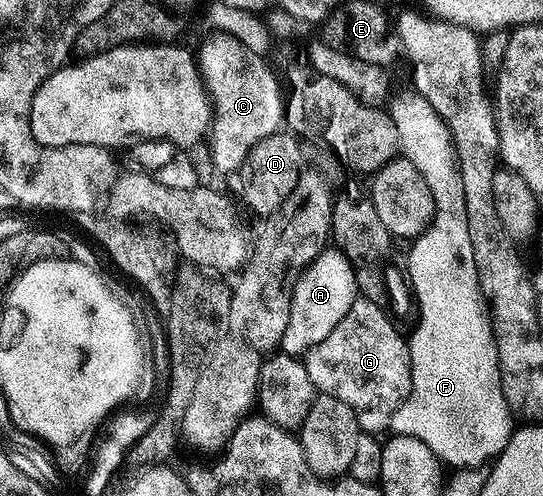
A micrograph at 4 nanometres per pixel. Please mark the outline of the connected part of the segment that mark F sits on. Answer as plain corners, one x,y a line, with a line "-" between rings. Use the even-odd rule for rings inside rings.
410,104
396,112
398,139
405,159
414,163
424,182
428,182
428,190
432,190
434,219
425,232
409,245
410,253
404,263
404,272
416,301
418,325
414,333
408,336
412,370
410,393
396,414
392,414
389,431
400,436
420,438
420,442
427,444
443,465
451,469
477,468
493,461
504,450
512,431
512,413
502,393
498,347
490,325
490,309
477,281
456,144
444,121
428,106
418,104

